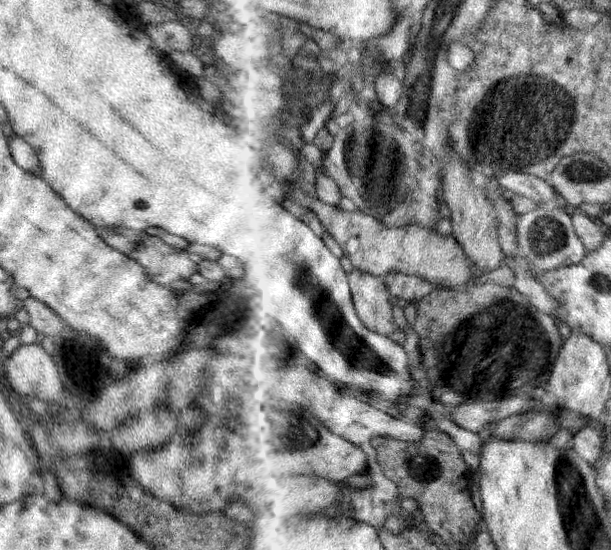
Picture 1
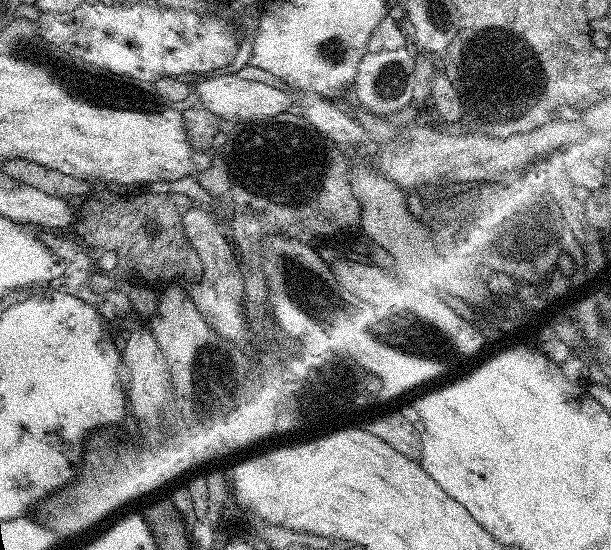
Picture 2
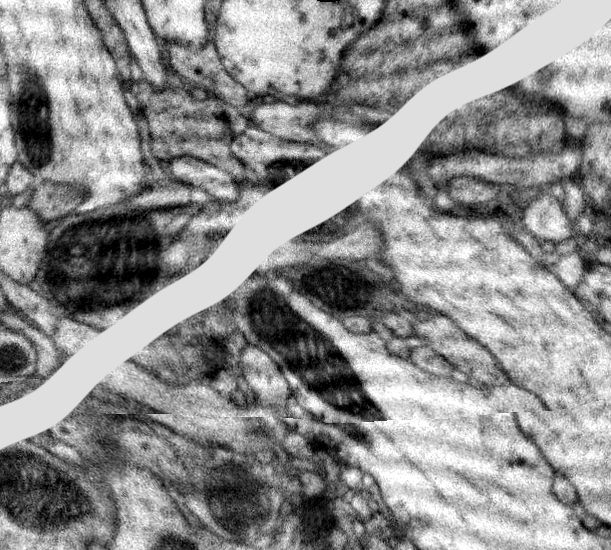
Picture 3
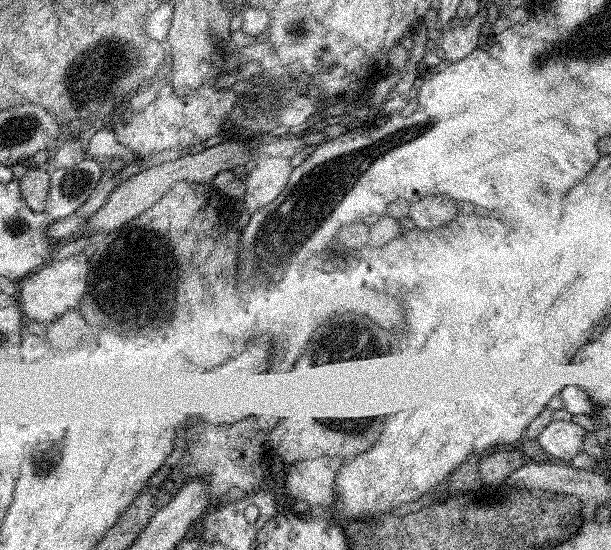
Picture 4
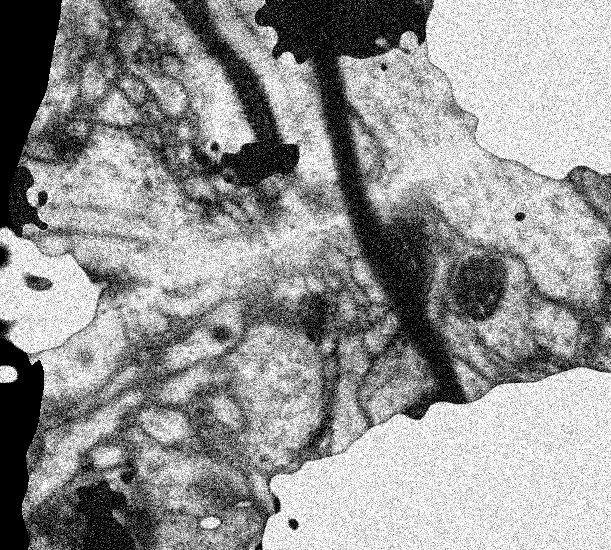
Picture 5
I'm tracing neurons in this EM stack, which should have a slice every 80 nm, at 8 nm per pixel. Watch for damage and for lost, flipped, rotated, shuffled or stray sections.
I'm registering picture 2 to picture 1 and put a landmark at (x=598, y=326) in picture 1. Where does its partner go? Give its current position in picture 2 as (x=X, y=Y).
(x=287, y=83)

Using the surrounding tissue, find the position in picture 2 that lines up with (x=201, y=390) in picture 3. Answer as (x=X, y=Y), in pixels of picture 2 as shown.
(x=372, y=225)

